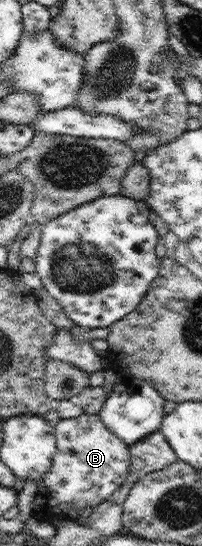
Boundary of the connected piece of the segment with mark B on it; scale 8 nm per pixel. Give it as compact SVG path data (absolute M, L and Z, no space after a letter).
M86 414L78 418L60 419L55 426L56 452L53 455L51 471L37 481L37 494L33 500L32 512L39 520L45 520L57 526L59 520L65 520L61 512L74 506L75 508L84 509L89 506L97 506L106 501L115 491L118 491L127 476L129 476L129 447L113 435L109 428L101 421L100 415Z

